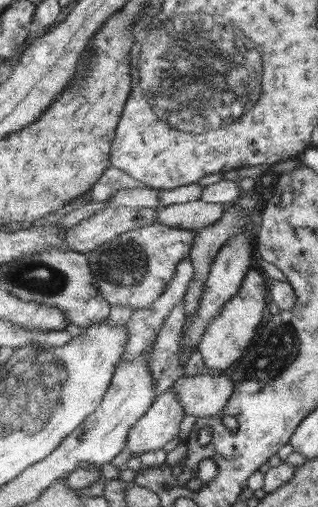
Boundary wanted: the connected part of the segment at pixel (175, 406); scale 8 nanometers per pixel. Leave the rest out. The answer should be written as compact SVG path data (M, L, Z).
M169 388L156 397L149 411L131 428L126 447L137 454L163 448L178 436L184 415L177 396Z

